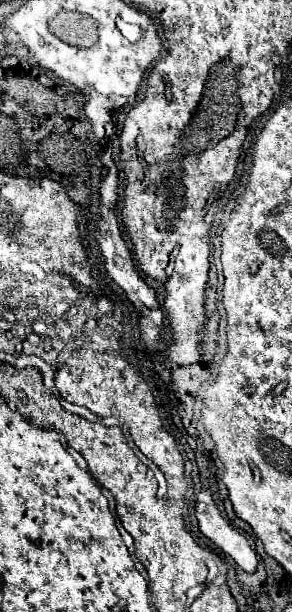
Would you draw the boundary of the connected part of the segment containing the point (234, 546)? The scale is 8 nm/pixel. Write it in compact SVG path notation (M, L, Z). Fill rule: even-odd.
M197 450L197 462L203 464L203 492L197 496L195 504L195 516L199 520L199 530L215 542L225 554L229 554L245 572L253 572L257 568L257 556L249 548L249 542L235 530L231 524L221 516L219 508L215 506L209 490L209 480L207 480L207 458L203 456L201 450Z

